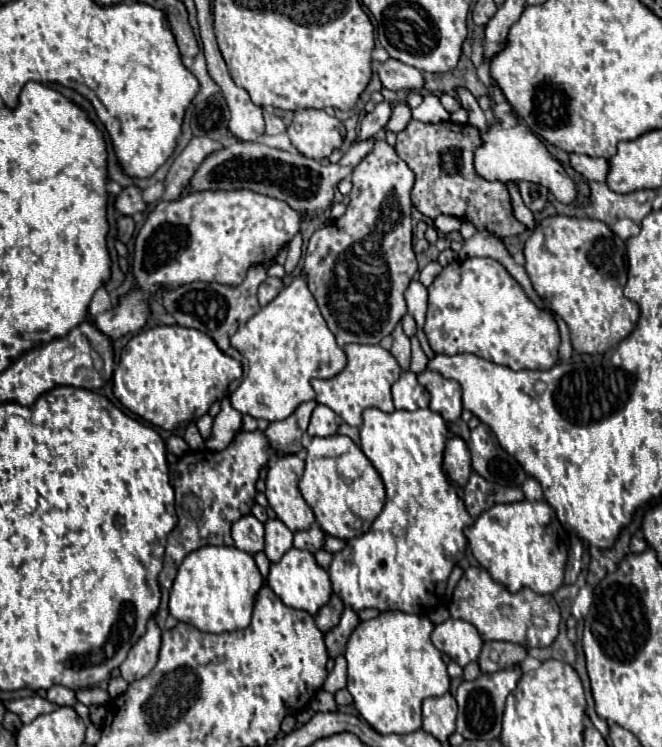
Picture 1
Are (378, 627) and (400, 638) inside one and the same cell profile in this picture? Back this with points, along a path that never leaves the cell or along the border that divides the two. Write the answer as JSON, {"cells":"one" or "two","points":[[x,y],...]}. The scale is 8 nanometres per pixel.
{"cells":"one","points":[[390,631],[397,642]]}

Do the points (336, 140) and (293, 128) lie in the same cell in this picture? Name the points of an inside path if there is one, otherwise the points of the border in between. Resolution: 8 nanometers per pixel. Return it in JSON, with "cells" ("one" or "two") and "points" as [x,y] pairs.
{"cells":"one","points":[[312,136]]}

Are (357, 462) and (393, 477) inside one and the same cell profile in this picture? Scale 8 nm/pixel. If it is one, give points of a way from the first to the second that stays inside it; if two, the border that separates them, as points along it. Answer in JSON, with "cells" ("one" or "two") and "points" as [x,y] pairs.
{"cells":"two","points":[[346,540],[364,535],[376,520],[376,517],[383,511],[386,500],[384,482],[376,468],[372,465],[372,462],[364,455],[358,443]]}

